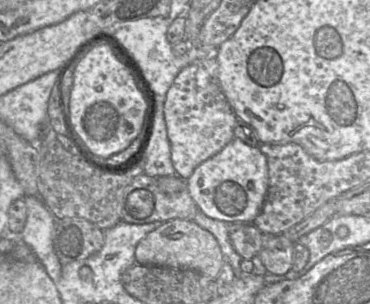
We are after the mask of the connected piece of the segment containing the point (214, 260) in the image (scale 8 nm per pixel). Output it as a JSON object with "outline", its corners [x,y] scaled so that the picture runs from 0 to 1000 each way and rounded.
{"outline":[[[468,720],[443,730],[397,770],[365,822],[368,865],[470,885],[514,885],[584,918],[605,868],[605,845],[584,783],[522,724]]]}

